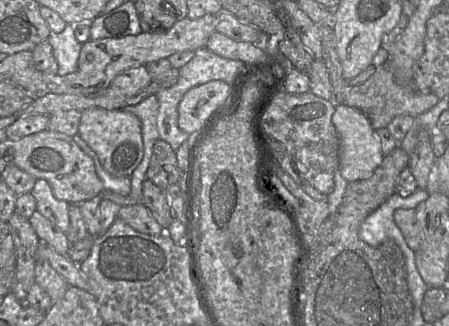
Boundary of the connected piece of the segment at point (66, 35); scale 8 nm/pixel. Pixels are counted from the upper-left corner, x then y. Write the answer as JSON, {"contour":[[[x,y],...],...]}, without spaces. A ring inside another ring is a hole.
{"contour":[[[67,23],[65,29],[60,33],[51,31],[47,40],[52,46],[58,64],[57,74],[64,76],[75,72],[82,44],[76,39],[72,24]]]}

